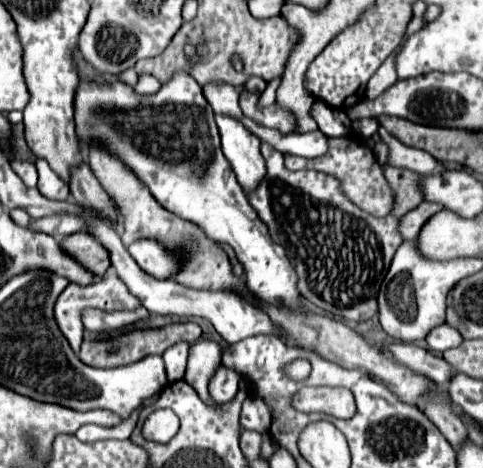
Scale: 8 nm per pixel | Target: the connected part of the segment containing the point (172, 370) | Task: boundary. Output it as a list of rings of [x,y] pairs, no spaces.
[[[178,343],[172,345],[164,355],[164,363],[166,363],[166,375],[168,381],[178,381],[184,377],[184,369],[186,369],[186,353],[188,353],[188,343]]]

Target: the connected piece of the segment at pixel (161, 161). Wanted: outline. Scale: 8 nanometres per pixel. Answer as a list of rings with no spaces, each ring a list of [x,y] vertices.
[[[180,71],[178,75],[174,75],[170,83],[162,85],[160,91],[154,95],[138,95],[132,87],[124,85],[122,81],[112,81],[110,85],[80,81],[80,87],[76,91],[76,103],[74,103],[74,119],[76,119],[76,131],[84,145],[88,145],[90,141],[104,143],[132,171],[136,171],[140,181],[144,181],[150,187],[150,193],[164,209],[186,221],[196,223],[200,229],[206,231],[210,239],[228,243],[234,249],[238,261],[246,269],[248,289],[258,299],[274,305],[286,305],[292,309],[298,309],[302,305],[298,299],[298,289],[296,289],[298,277],[294,275],[294,267],[290,265],[284,249],[270,239],[268,227],[260,221],[254,207],[248,203],[246,193],[238,185],[228,159],[222,155],[220,135],[218,135],[212,107],[208,105],[202,87],[190,75]]]

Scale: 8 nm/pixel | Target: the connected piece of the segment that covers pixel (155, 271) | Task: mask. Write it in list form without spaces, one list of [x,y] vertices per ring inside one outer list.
[[[148,239],[132,243],[128,253],[138,263],[138,267],[142,267],[142,271],[156,279],[166,279],[170,275],[170,267],[178,267],[178,257],[174,253],[168,253],[166,249],[158,247],[158,243]]]

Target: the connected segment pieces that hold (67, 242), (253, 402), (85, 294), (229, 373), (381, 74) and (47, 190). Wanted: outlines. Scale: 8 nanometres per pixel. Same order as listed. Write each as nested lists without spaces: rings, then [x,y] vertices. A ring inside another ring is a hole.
[[[86,231],[68,235],[60,241],[60,247],[66,255],[70,255],[74,261],[78,261],[82,267],[86,267],[90,273],[102,277],[106,269],[110,267],[106,249],[96,243],[94,237],[86,235]]]
[[[254,395],[246,397],[242,405],[242,413],[240,413],[240,425],[242,429],[250,429],[258,433],[266,433],[270,429],[270,413],[262,399]]]
[[[94,281],[86,287],[82,285],[74,285],[70,283],[62,295],[58,297],[56,301],[56,321],[58,321],[58,327],[60,331],[66,335],[66,339],[70,341],[72,349],[78,353],[80,351],[80,343],[82,343],[82,333],[84,333],[84,327],[82,327],[82,311],[84,309],[100,309],[100,311],[132,311],[132,309],[138,309],[142,303],[138,297],[134,297],[126,285],[120,285],[120,287],[114,287],[114,283],[100,283],[100,281]]]
[[[220,365],[214,375],[210,377],[208,383],[208,393],[216,403],[228,403],[232,401],[232,397],[238,391],[238,383],[240,383],[240,375],[234,369],[228,369],[224,365]]]
[[[396,51],[386,59],[386,63],[380,65],[380,69],[374,73],[374,83],[368,83],[368,99],[376,99],[382,91],[386,91],[390,85],[398,81],[396,75]]]
[[[44,159],[36,161],[36,169],[38,169],[38,191],[46,199],[68,199],[70,195],[68,185],[62,179],[58,179],[58,175],[54,175],[54,171],[48,167]]]

